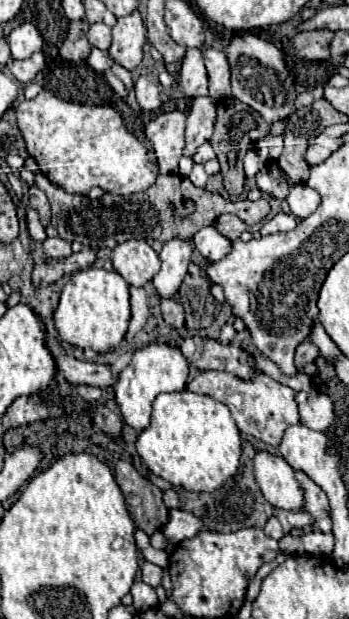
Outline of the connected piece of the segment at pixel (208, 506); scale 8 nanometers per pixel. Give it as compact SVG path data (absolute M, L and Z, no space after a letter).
M245 441L243 445L243 455L241 455L241 467L239 467L239 475L231 477L221 489L213 491L213 493L193 493L187 489L177 489L183 509L187 513L197 515L207 531L217 531L217 533L233 533L245 527L257 527L263 529L267 519L273 517L275 509L273 505L263 497L259 485L255 483L255 475L253 475L253 455L255 455L255 447Z

